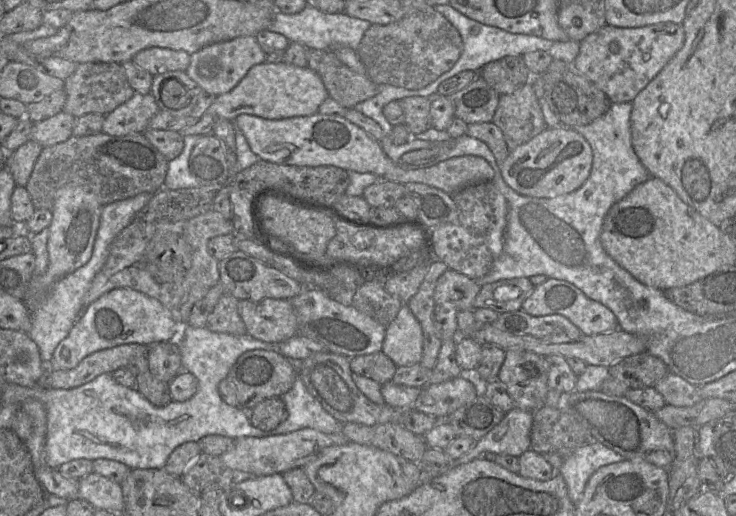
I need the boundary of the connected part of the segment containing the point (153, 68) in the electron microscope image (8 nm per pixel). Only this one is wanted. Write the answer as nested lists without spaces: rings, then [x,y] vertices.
[[[152,47],[138,52],[131,62],[156,76],[170,71],[185,72],[190,63],[190,55],[183,50]]]

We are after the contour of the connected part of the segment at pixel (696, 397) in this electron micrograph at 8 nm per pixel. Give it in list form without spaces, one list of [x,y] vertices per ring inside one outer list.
[[[672,373],[666,374],[653,387],[663,396],[666,404],[677,407],[693,406],[703,398],[698,387]]]

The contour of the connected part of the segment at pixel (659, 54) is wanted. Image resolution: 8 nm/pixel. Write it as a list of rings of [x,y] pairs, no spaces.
[[[664,22],[637,28],[606,24],[580,42],[580,51],[571,65],[606,94],[612,103],[630,102],[682,48],[682,23]]]

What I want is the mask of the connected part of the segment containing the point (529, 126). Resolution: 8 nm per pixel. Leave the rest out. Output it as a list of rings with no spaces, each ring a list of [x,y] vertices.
[[[533,79],[512,94],[500,95],[492,122],[501,129],[509,152],[547,128]]]

